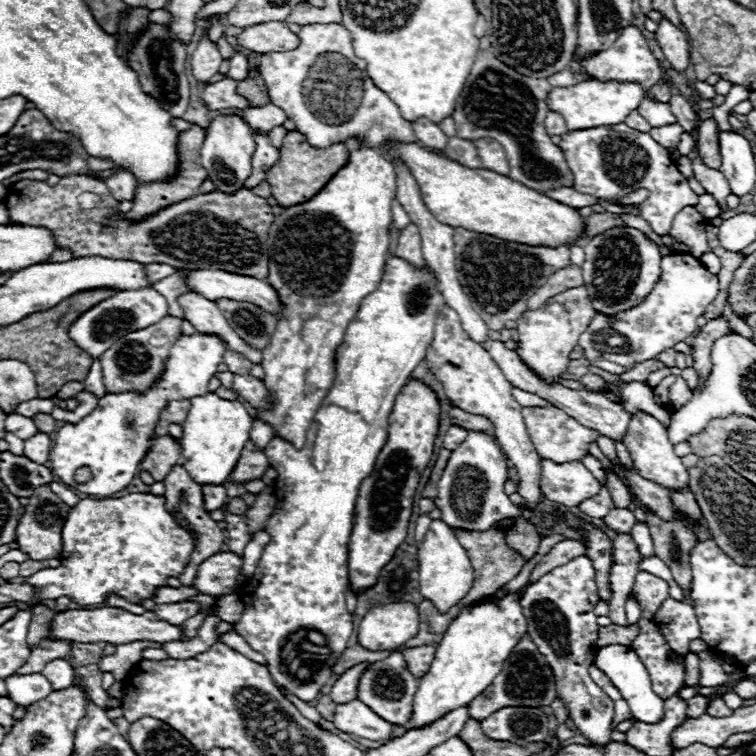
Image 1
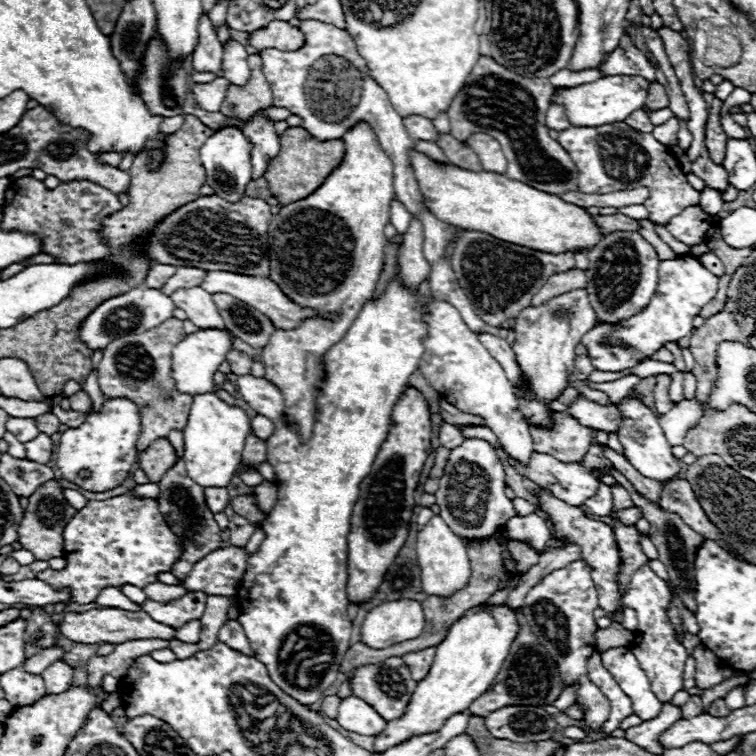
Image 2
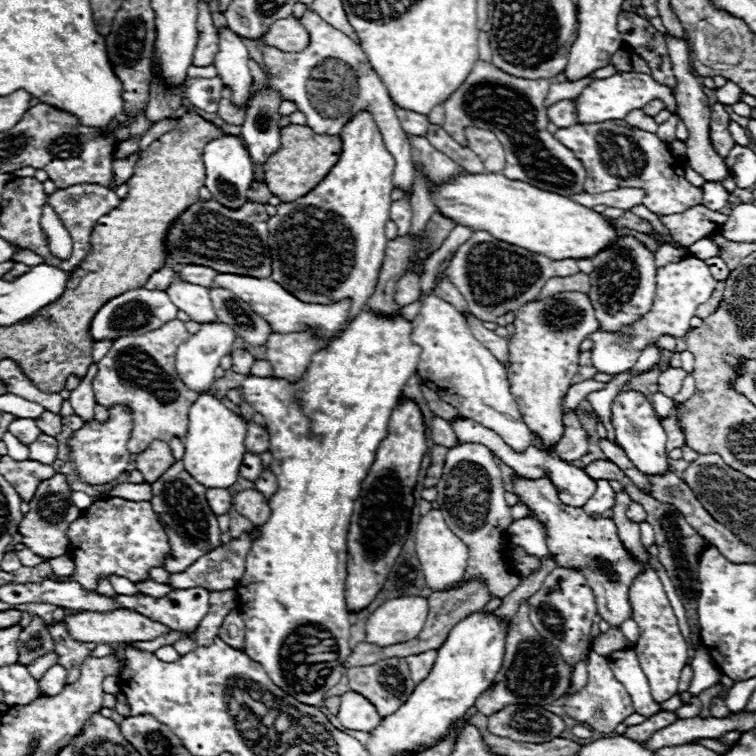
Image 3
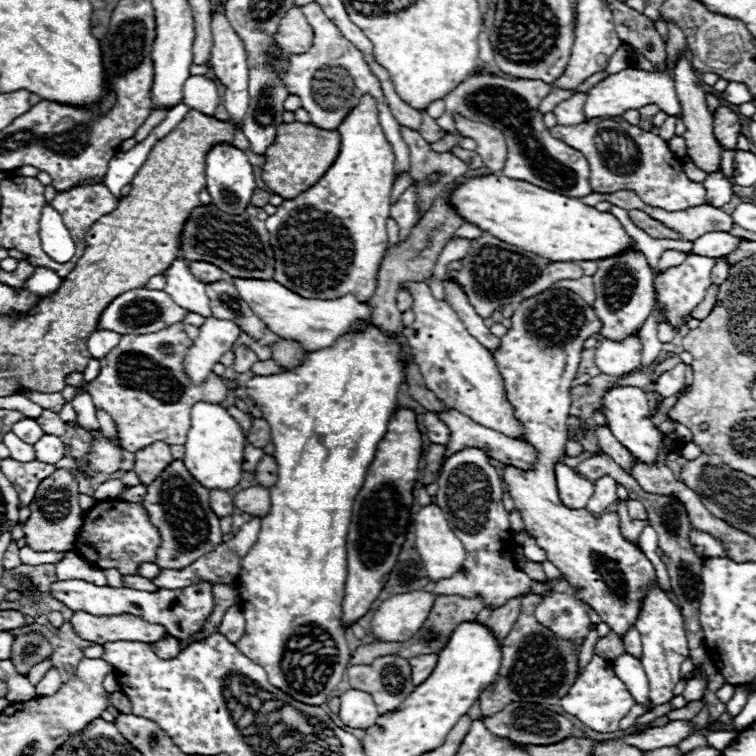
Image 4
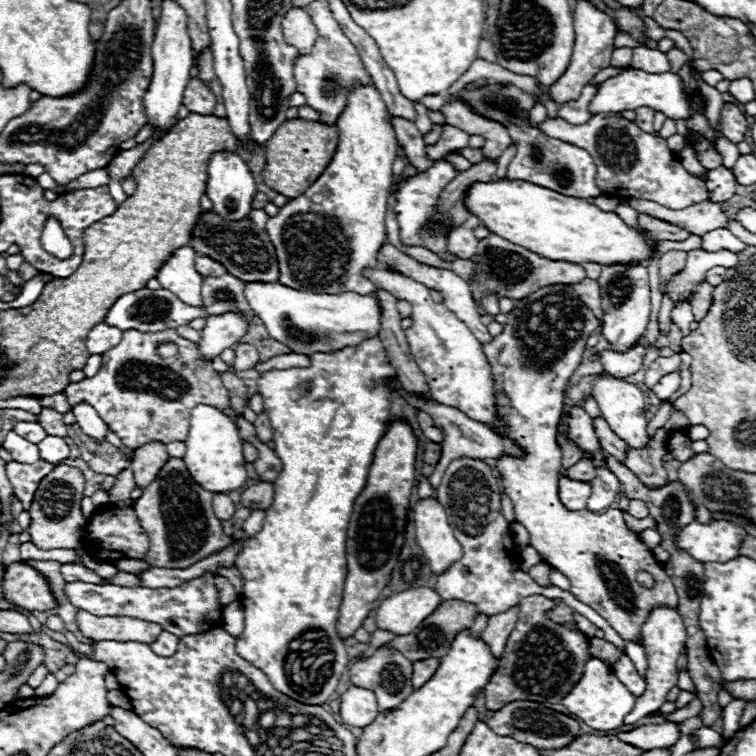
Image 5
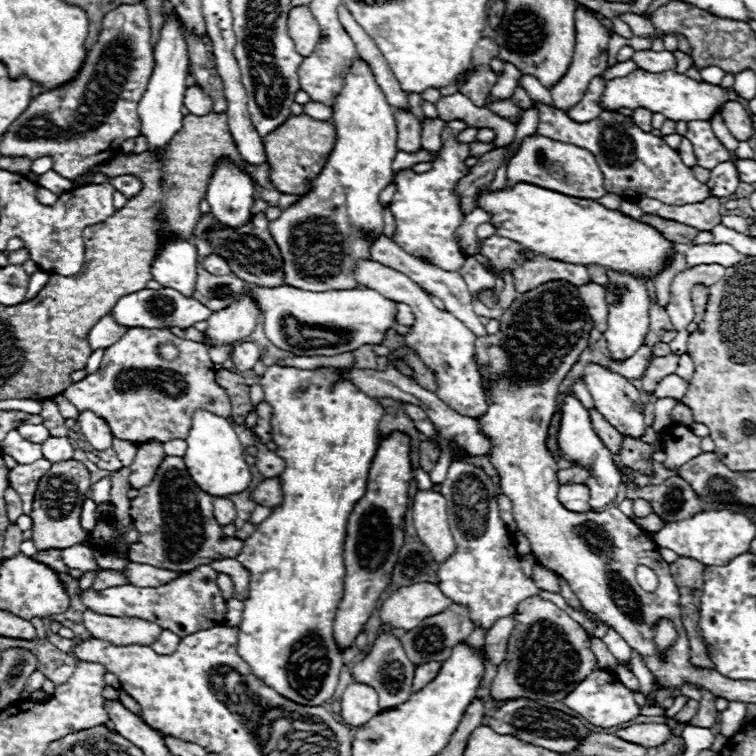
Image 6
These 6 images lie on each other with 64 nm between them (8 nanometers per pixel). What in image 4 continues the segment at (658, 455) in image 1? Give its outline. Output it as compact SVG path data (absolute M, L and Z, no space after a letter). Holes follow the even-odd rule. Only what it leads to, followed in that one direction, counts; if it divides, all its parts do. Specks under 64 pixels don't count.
M634 386L610 388L604 394L602 404L606 408L606 418L608 418L610 430L616 436L616 440L632 454L634 460L640 460L644 464L654 464L658 458L658 452L662 448L664 432L658 426L654 426L654 422L652 422L652 410L648 406L646 392L640 388L634 388Z

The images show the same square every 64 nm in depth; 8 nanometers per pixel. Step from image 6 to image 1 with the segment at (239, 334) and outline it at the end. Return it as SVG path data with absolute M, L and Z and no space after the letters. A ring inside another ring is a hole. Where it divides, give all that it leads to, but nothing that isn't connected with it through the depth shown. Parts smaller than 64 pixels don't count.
M180 336L170 348L164 372L148 392L108 392L100 398L98 406L80 422L66 422L56 430L50 450L52 474L74 490L94 496L96 500L110 498L112 494L124 490L138 474L148 448L152 448L154 428L160 420L162 410L168 406L168 400L190 400L194 396L204 396L208 392L208 382L214 376L216 366L222 362L224 352L226 344L218 336ZM82 466L90 468L92 480L86 484L76 484L74 472Z

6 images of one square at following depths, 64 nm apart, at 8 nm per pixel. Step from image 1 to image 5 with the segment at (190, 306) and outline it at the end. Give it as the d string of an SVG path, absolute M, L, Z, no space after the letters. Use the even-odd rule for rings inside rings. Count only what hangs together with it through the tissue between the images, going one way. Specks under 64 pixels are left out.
M188 246L178 248L170 260L160 268L158 280L162 288L176 292L184 304L196 304L196 308L204 308L202 302L202 276L194 268L194 250Z

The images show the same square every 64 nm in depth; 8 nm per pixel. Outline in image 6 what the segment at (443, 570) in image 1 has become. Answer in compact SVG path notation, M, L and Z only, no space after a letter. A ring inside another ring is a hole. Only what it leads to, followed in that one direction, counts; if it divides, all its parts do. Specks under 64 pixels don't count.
M416 492L414 504L414 526L416 534L426 544L426 548L432 552L432 558L436 564L442 564L456 552L456 542L452 540L452 532L448 526L448 514L446 514L446 500L438 492Z

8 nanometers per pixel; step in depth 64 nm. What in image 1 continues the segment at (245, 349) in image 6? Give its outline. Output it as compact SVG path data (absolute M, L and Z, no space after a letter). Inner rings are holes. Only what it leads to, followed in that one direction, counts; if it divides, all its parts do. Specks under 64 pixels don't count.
M234 350L224 352L224 364L226 364L228 370L234 372L234 374L238 374L238 372L240 372L240 374L248 374L250 368L252 368L252 362L246 360L242 354L238 354L238 352L234 352Z

